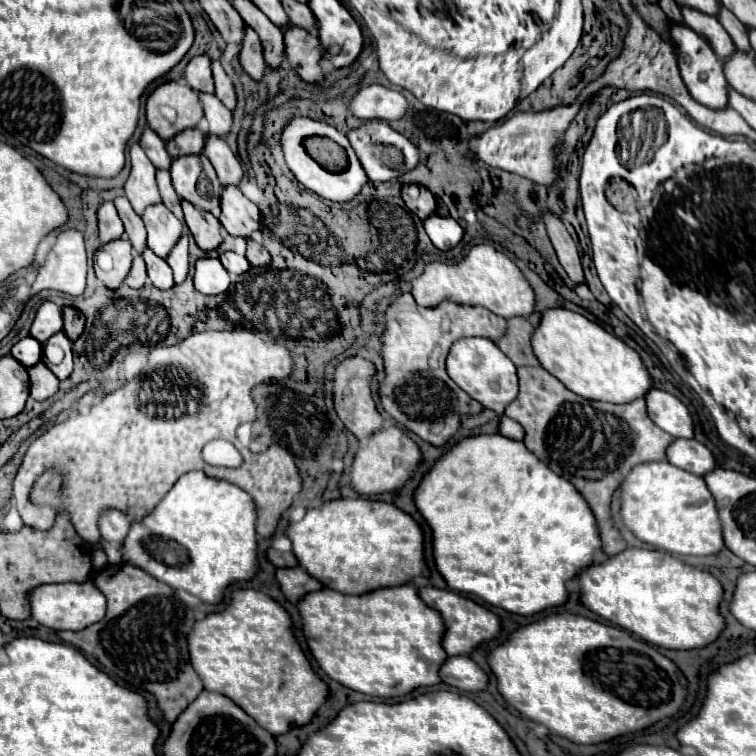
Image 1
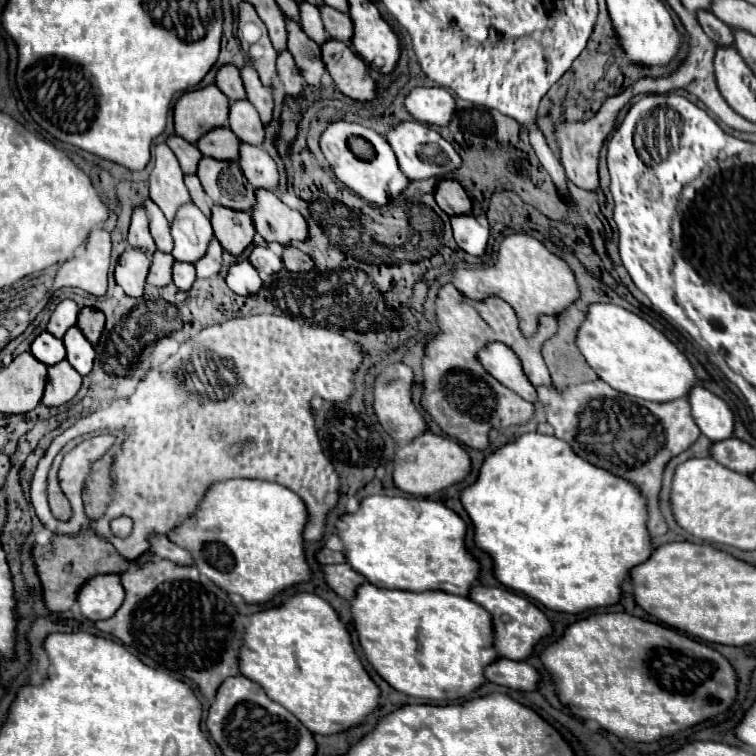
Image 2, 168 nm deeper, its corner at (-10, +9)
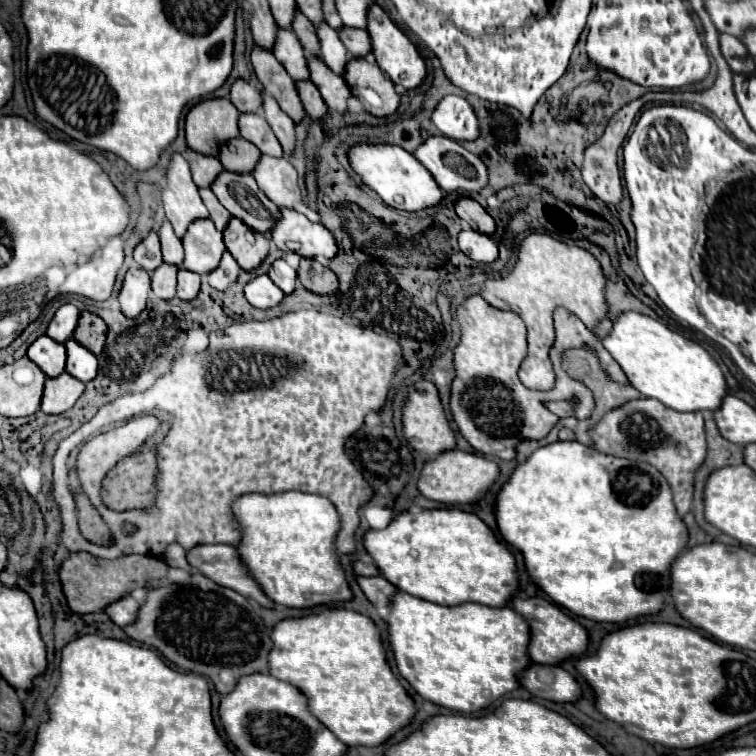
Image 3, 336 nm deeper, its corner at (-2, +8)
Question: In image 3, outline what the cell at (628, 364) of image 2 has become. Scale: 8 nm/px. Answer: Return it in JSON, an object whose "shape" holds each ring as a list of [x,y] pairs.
{"shape":[[[623,313],[613,321],[613,331],[603,347],[623,367],[629,383],[645,397],[659,399],[677,411],[715,411],[729,395],[727,379],[717,359],[697,341],[673,331],[663,321],[641,313]]]}

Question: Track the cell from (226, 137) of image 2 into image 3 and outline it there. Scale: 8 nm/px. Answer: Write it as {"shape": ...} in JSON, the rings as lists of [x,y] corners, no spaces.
{"shape":[[[233,139],[229,143],[225,143],[221,147],[221,155],[219,155],[219,161],[223,163],[223,167],[227,171],[233,171],[233,173],[251,173],[251,169],[255,169],[255,165],[259,163],[259,155],[261,151],[245,141],[245,139]]]}

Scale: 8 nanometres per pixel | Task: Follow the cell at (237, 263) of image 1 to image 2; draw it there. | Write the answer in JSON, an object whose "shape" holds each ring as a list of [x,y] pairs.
{"shape":[[[253,246],[251,254],[249,254],[249,264],[255,266],[265,276],[273,276],[283,268],[281,258],[263,246]]]}

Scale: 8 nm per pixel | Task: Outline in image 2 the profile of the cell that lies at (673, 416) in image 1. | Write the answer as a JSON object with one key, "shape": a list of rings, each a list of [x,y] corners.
{"shape":[[[693,386],[687,394],[687,404],[691,408],[691,416],[695,416],[695,424],[699,424],[701,434],[709,440],[717,442],[733,436],[735,414],[721,398],[701,386]]]}

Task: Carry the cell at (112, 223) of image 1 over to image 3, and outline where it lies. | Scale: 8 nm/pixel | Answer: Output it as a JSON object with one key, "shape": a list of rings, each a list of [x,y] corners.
{"shape":[[[151,231],[137,247],[135,247],[135,261],[145,269],[145,271],[155,271],[163,263],[161,255],[161,245],[159,245],[159,235]]]}

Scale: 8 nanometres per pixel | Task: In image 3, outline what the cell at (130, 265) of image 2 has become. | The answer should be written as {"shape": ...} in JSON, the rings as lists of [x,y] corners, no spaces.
{"shape":[[[139,267],[129,269],[125,275],[125,281],[123,281],[123,289],[119,293],[119,303],[121,303],[123,315],[129,319],[139,315],[147,307],[149,291],[151,291],[149,273]]]}

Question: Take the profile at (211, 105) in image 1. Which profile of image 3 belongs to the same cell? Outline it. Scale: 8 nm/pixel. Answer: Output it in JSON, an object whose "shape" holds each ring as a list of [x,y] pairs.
{"shape":[[[261,113],[241,115],[239,117],[239,129],[241,129],[241,137],[251,141],[253,145],[257,145],[263,151],[263,155],[283,157],[283,147]]]}

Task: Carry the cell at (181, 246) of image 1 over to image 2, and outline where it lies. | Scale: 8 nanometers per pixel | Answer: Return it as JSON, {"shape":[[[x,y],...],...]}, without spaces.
{"shape":[[[211,240],[211,244],[207,246],[207,252],[203,256],[203,260],[197,260],[193,266],[197,270],[197,278],[209,278],[209,276],[215,276],[221,268],[221,244],[219,240]]]}

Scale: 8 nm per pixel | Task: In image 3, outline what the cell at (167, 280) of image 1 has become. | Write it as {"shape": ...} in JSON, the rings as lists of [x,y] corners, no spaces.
{"shape":[[[181,269],[177,277],[177,297],[183,301],[191,301],[199,295],[199,289],[201,289],[201,275]]]}

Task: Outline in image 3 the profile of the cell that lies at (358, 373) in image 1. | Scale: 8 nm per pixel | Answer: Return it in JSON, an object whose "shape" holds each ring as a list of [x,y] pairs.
{"shape":[[[421,381],[409,391],[407,403],[403,407],[403,427],[405,427],[405,437],[407,437],[409,445],[429,457],[457,447],[457,435],[451,429],[449,415],[439,399],[439,391],[431,381]]]}

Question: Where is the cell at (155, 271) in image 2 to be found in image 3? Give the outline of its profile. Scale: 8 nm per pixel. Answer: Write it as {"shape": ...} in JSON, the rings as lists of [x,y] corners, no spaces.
{"shape":[[[163,263],[151,277],[151,291],[157,299],[169,301],[177,295],[177,267]]]}

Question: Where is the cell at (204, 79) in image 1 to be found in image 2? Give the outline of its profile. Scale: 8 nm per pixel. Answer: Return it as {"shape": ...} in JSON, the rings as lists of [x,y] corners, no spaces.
{"shape":[[[223,64],[223,66],[217,68],[215,86],[217,86],[231,102],[245,98],[245,90],[243,90],[243,82],[241,82],[241,76],[239,76],[239,68],[233,66],[233,64]]]}

